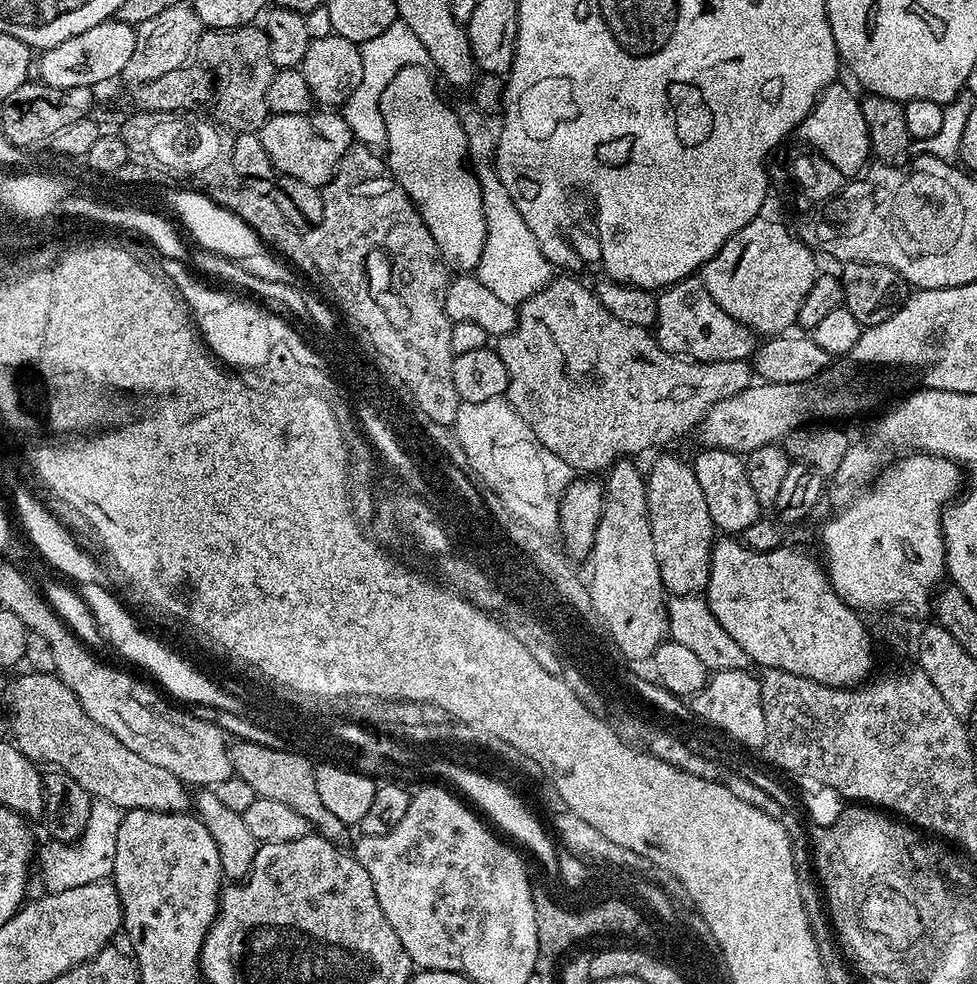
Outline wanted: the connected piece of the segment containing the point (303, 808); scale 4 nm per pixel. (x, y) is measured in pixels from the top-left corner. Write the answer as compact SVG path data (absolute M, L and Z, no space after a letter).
M241 739L233 743L230 748L232 770L242 782L246 782L256 791L257 796L271 798L274 802L282 802L290 806L306 818L306 822L314 829L315 835L324 836L333 842L343 841L346 826L322 803L318 798L318 785L314 783L316 769L313 761L304 756L288 756L284 753L276 753L270 746L255 744L254 741Z

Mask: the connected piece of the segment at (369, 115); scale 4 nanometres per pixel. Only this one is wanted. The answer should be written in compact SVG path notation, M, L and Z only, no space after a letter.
M402 22L391 24L381 36L370 38L360 45L360 53L362 54L362 82L358 82L358 90L354 90L354 94L350 94L350 98L342 105L342 115L346 124L350 126L355 143L380 150L388 143L386 122L380 109L380 99L386 86L390 86L398 70L415 64L427 65L430 59L426 46L418 40L418 34L414 34L414 30L410 30L410 26Z

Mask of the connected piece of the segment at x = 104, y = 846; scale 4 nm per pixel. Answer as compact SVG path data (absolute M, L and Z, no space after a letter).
M96 800L90 810L90 819L79 841L74 844L48 842L38 856L38 868L44 875L45 889L48 892L74 890L74 886L97 884L99 880L108 880L114 870L114 858L118 846L118 826L122 810L105 800Z

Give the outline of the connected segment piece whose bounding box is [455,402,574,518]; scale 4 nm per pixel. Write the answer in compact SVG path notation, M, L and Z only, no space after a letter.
M507 402L461 404L455 423L462 448L472 457L472 466L476 464L476 471L484 472L484 476L496 484L498 494L504 495L504 501L512 504L513 510L520 512L522 518L530 518L534 510L548 509L564 483L574 479L572 468L536 443L530 426L518 418Z

